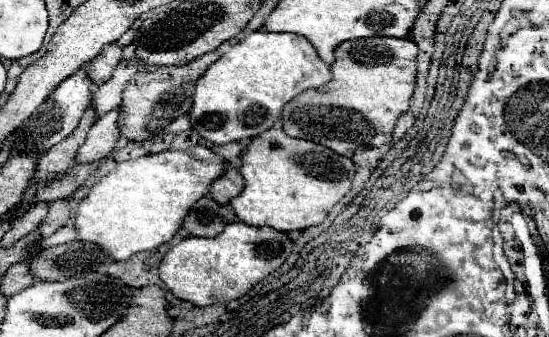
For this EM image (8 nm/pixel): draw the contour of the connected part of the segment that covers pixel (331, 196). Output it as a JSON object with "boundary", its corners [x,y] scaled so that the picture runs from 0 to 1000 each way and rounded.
{"boundary":[[[492,380],[470,398],[470,409],[459,409],[437,475],[444,558],[419,593],[430,647],[455,671],[492,671],[514,688],[583,665],[601,617],[638,564],[645,528],[645,516],[638,516],[638,469],[627,469],[594,433],[528,409],[514,380]]]}

